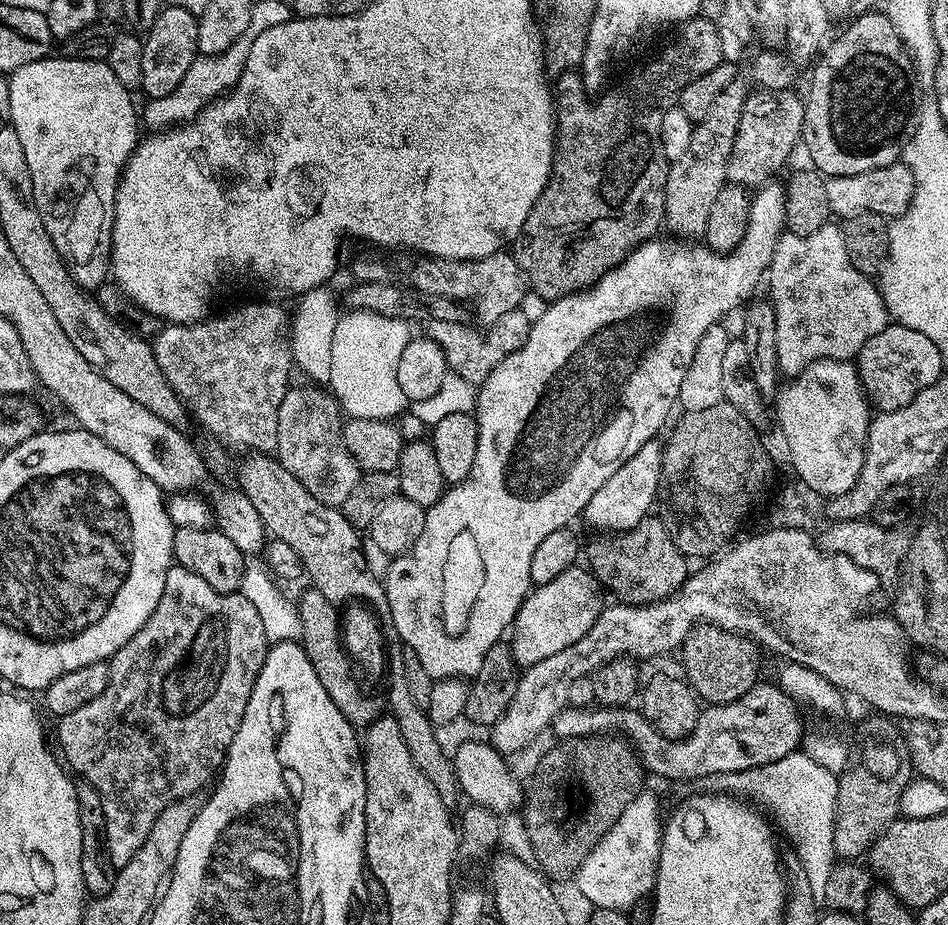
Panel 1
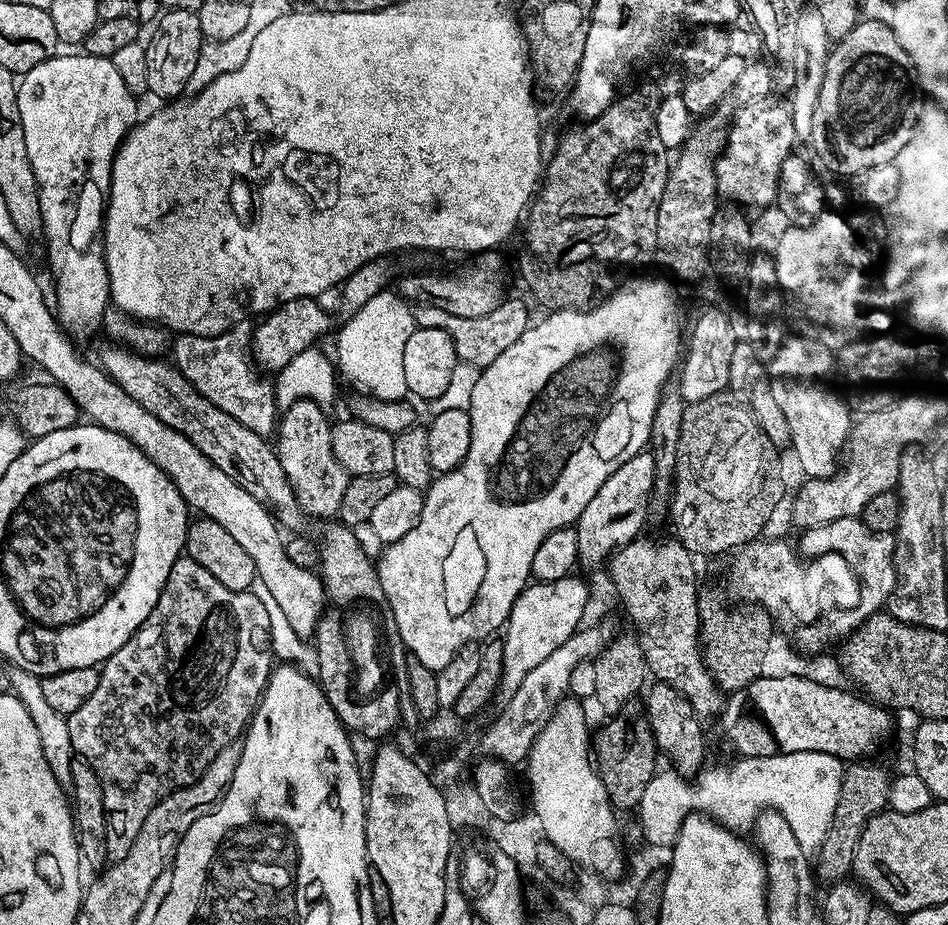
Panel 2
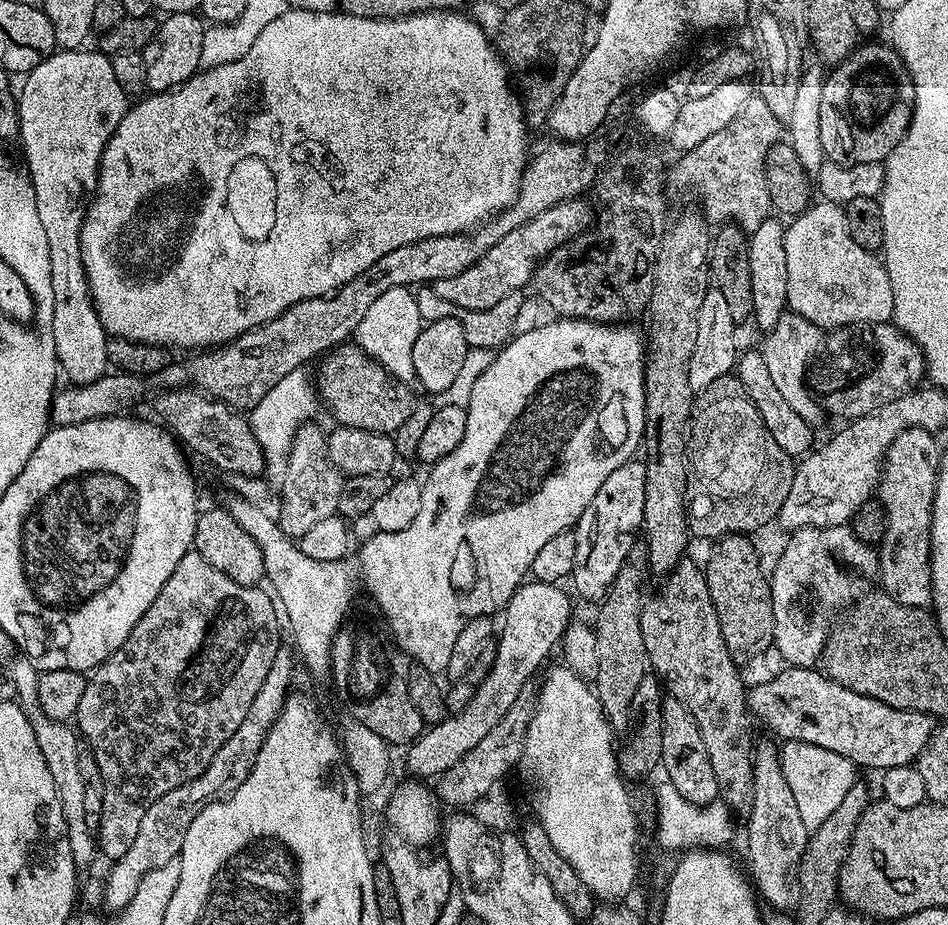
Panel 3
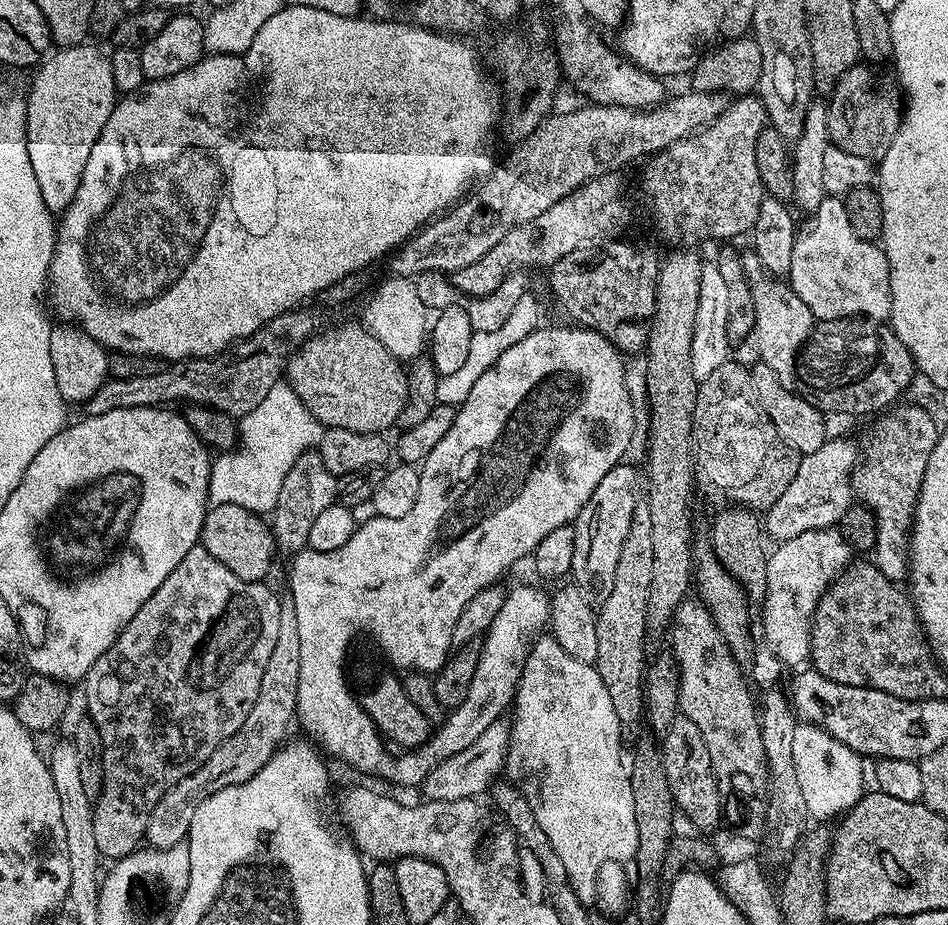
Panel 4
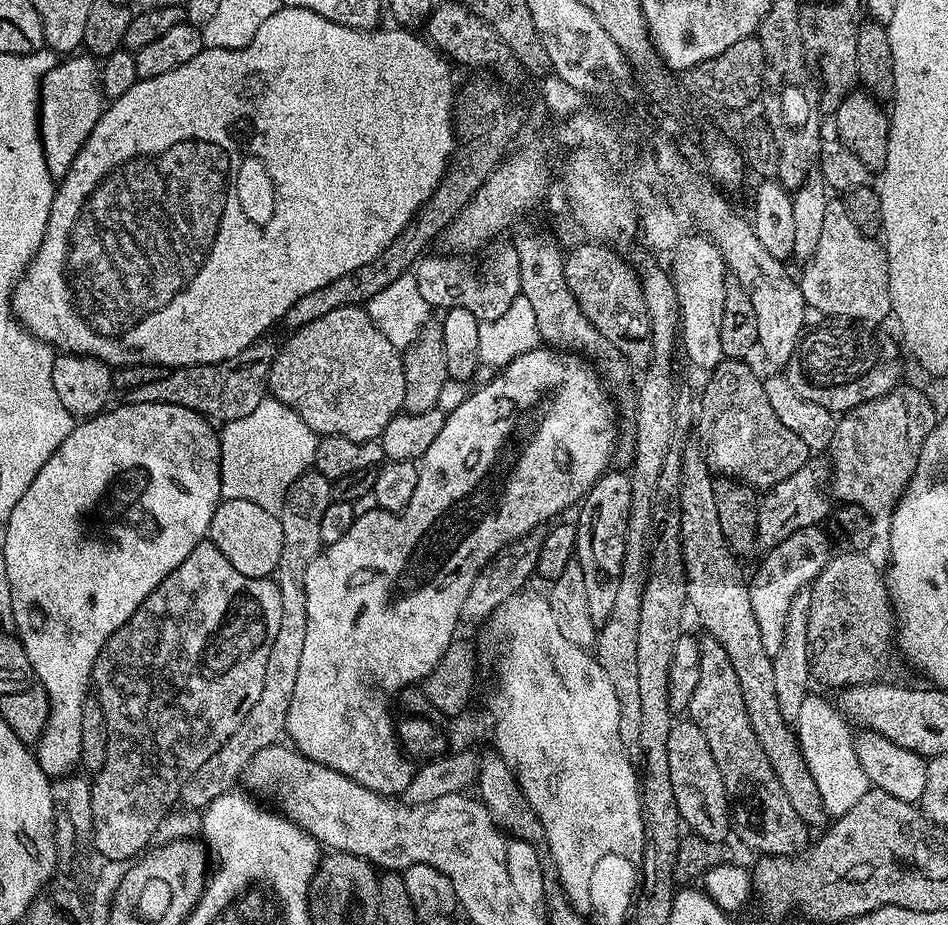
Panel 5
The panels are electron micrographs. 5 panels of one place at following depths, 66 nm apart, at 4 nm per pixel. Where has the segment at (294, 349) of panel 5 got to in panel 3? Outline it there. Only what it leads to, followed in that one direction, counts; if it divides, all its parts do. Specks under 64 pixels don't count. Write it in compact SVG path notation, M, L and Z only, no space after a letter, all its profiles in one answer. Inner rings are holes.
M345 342L339 348L333 348L319 364L320 369L314 372L314 387L323 407L325 404L332 411L337 425L394 434L398 426L408 420L414 403L414 397L408 393L409 385L394 382L387 370L355 343Z

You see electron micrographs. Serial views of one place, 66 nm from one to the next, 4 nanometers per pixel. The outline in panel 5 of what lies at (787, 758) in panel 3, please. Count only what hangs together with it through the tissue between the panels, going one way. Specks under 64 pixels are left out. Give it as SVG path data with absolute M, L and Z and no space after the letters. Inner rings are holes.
M814 694L806 696L794 721L802 758L810 770L810 778L814 778L814 786L818 786L825 813L832 818L846 814L846 810L852 809L870 787L866 770L862 770L862 762L858 762L854 732L851 730L849 721L833 703L831 705Z

